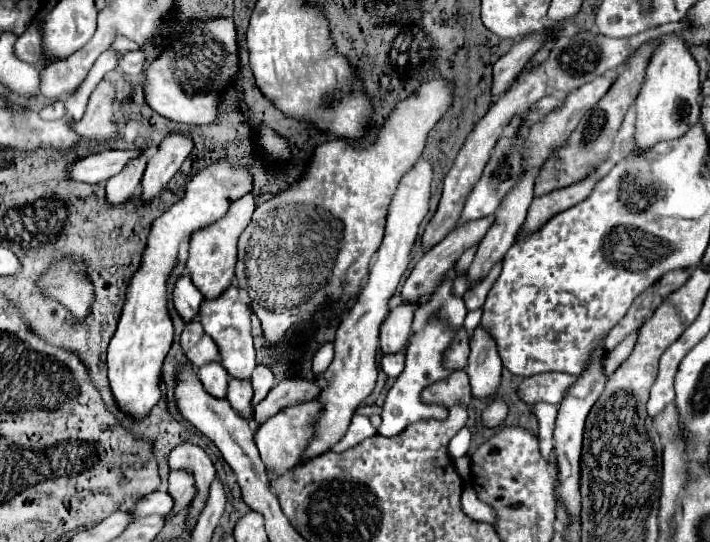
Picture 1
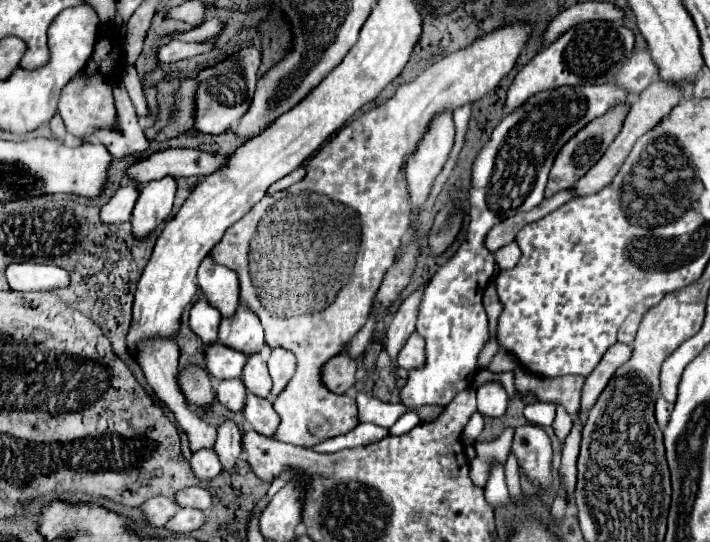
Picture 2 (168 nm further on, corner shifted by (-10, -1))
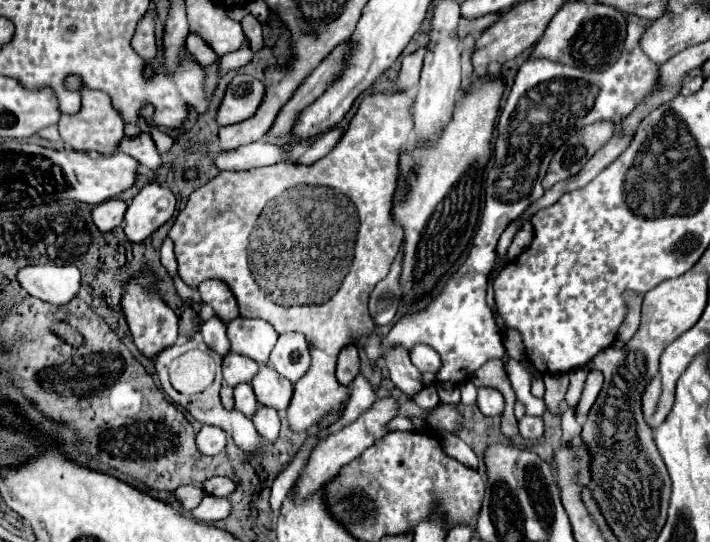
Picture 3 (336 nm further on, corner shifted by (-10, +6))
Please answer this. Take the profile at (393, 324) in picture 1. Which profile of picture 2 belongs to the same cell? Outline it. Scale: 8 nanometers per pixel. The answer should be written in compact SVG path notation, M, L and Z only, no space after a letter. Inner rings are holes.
M412 334L406 342L406 346L398 354L398 366L404 370L420 368L424 366L424 338L420 334Z

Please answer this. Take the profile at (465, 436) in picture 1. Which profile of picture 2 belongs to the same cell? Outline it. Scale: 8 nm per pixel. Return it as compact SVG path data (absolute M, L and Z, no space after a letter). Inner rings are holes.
M474 412L474 414L470 416L470 420L468 420L466 428L464 428L464 434L468 436L468 444L472 444L472 442L476 440L476 436L482 432L482 428L484 428L482 414L480 414L480 412Z

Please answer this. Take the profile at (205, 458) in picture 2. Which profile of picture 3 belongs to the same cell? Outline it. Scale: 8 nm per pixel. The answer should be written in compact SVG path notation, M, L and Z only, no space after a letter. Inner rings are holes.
M204 425L200 429L200 433L196 435L196 447L198 447L198 451L202 455L214 457L214 455L218 455L226 447L226 433L222 429Z

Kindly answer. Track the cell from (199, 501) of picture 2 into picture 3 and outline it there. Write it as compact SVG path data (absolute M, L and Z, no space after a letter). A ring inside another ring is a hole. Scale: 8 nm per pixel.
M210 477L208 481L202 483L202 489L214 497L228 497L232 493L232 489L236 489L236 485L228 477Z

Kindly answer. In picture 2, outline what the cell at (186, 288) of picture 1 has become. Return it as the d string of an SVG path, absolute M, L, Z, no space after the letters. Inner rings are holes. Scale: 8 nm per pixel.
M198 300L190 310L190 328L204 342L212 344L218 340L218 324L222 316L206 300Z

